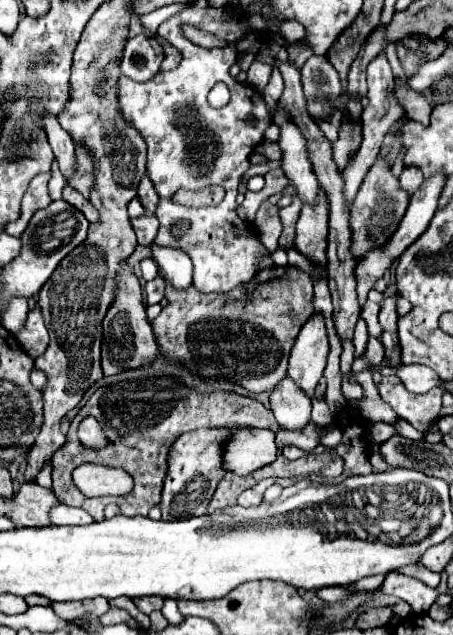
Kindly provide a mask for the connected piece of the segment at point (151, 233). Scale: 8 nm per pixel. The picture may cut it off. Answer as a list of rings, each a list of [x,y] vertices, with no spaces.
[[[141,215],[137,219],[131,219],[133,223],[133,231],[137,233],[137,243],[139,245],[151,245],[157,229],[159,229],[159,221],[155,215]]]

